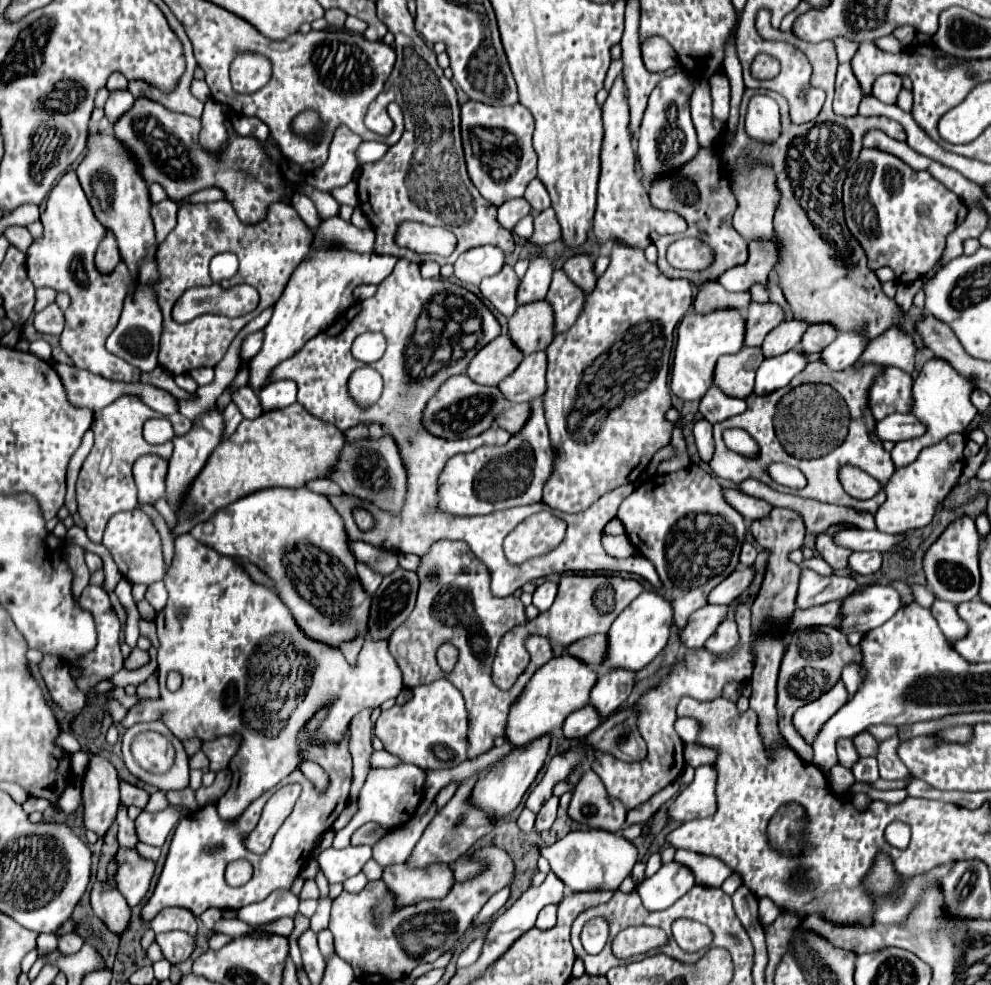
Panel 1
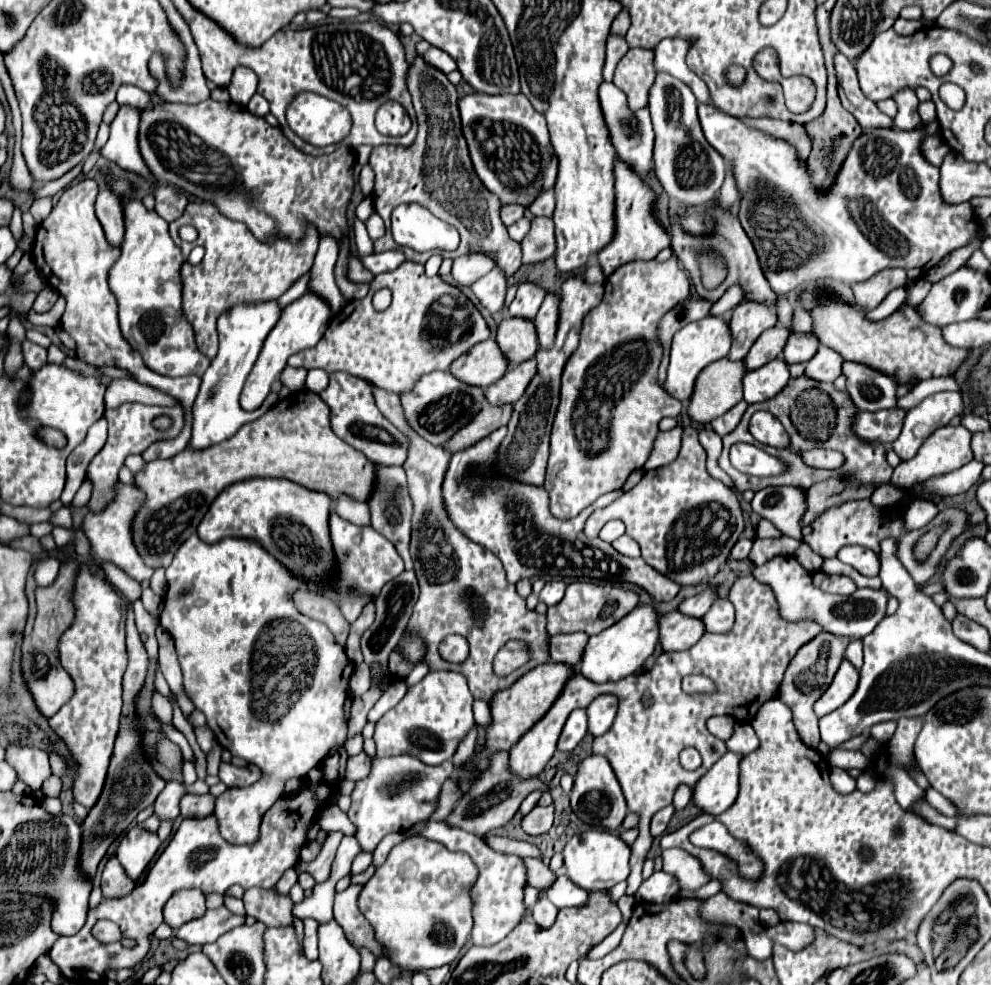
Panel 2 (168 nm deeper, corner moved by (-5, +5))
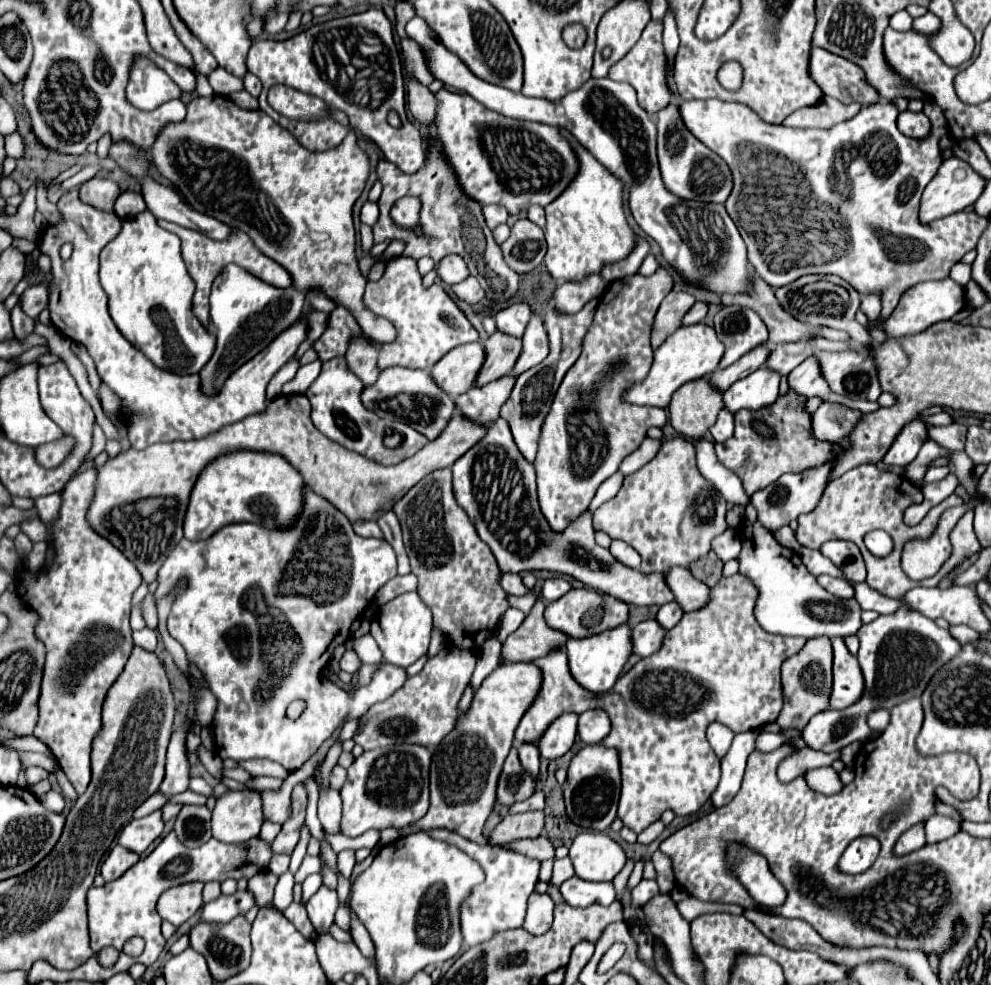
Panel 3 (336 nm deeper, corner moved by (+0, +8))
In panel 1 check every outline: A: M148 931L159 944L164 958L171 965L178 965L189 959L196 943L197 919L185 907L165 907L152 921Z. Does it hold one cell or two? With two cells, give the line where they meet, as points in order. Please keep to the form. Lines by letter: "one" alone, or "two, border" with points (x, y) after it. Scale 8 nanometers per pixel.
A: two, border (195, 936), (183, 930), (170, 930), (168, 932), (161, 932), (154, 937)

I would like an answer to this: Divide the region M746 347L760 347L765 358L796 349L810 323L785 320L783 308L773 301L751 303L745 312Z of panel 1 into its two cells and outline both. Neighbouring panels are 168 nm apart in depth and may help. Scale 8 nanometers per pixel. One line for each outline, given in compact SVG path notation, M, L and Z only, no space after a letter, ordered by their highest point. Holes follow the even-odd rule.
M773 301L751 303L745 312L746 347L760 347L765 336L785 320L783 308Z
M794 318L783 320L765 336L765 340L760 344L762 355L765 358L775 357L790 349L796 349L798 343L801 343L802 335L805 335L810 326L810 323Z

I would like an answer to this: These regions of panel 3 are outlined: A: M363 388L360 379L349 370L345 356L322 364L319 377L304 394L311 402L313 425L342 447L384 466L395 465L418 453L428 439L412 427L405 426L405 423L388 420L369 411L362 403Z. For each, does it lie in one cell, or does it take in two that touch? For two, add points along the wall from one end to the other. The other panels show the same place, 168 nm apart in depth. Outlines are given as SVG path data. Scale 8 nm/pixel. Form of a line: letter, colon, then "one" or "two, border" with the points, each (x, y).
A: one

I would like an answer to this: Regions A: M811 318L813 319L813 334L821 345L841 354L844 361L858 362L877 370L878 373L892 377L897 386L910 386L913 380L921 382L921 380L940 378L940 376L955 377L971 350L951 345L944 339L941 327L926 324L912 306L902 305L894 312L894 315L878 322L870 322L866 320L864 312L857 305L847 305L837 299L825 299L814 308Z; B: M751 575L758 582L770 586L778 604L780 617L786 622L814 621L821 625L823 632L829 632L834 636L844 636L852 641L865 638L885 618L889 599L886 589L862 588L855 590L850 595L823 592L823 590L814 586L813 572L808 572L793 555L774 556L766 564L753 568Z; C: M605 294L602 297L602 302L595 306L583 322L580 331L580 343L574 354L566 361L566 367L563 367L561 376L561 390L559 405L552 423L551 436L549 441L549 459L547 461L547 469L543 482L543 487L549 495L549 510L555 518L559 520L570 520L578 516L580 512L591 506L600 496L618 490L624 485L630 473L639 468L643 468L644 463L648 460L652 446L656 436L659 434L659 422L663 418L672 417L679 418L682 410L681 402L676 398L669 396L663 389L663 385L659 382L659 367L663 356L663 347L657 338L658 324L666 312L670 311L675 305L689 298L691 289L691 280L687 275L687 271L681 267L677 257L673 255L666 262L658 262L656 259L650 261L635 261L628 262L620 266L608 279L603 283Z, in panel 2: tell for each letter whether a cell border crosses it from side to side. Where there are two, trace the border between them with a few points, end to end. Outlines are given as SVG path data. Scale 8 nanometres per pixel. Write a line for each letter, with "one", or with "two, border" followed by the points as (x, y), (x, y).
A: one
B: one
C: one

